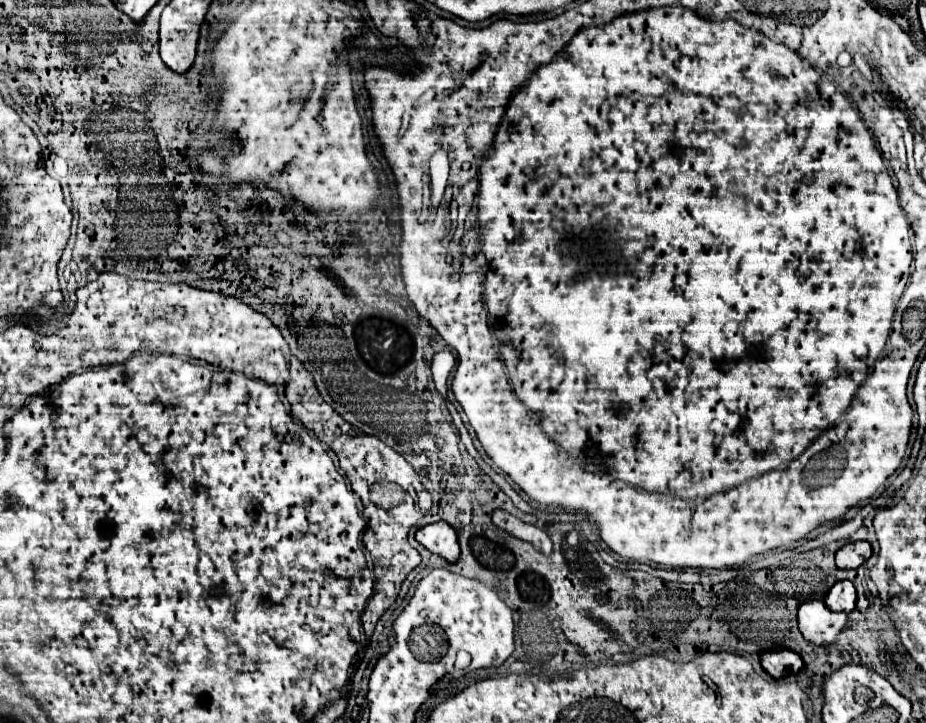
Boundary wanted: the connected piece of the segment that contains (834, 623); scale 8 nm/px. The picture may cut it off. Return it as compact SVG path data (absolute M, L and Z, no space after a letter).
M822 600L800 604L796 616L802 636L818 646L832 644L842 632L842 626L846 626L846 614L832 612Z

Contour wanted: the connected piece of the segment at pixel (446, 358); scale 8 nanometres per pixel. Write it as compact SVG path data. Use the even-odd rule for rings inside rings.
M442 350L442 352L436 352L434 358L432 358L432 380L436 384L436 390L446 398L446 390L448 390L448 376L450 376L450 370L454 368L454 356L450 350Z

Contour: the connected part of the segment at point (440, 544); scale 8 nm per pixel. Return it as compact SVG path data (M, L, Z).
M438 520L438 522L432 522L428 526L422 526L416 532L416 540L426 550L446 558L448 562L456 562L458 556L460 556L458 536L456 536L454 528L448 522L444 522L444 520Z

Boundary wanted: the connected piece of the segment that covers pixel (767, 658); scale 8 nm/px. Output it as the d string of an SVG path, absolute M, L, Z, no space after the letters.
M768 650L760 656L762 668L772 678L784 678L790 674L798 674L802 670L802 658L792 650Z

